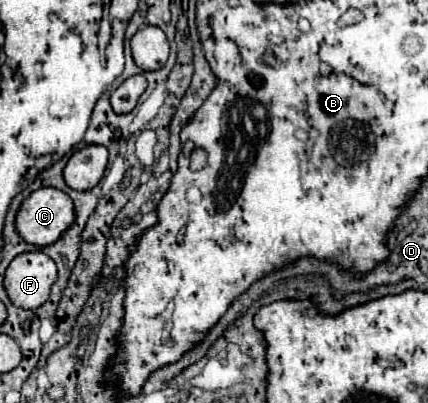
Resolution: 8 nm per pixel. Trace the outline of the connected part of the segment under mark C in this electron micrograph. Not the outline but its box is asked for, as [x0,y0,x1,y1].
[16,188,74,246]

